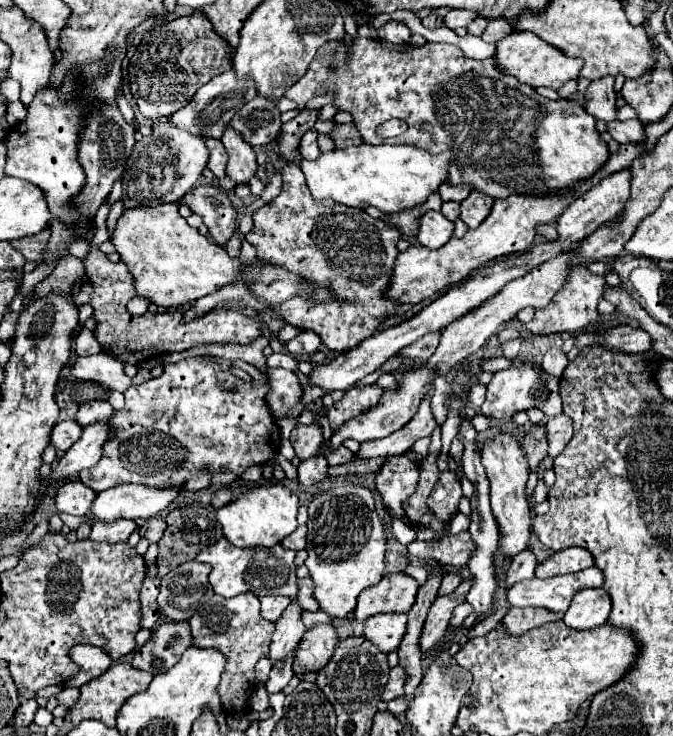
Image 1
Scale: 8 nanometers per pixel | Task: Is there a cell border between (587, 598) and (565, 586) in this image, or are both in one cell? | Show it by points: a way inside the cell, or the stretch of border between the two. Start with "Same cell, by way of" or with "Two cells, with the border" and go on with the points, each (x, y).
Two cells, with the border (564, 613), (568, 610), (576, 593), (579, 593), (582, 589), (602, 587)

